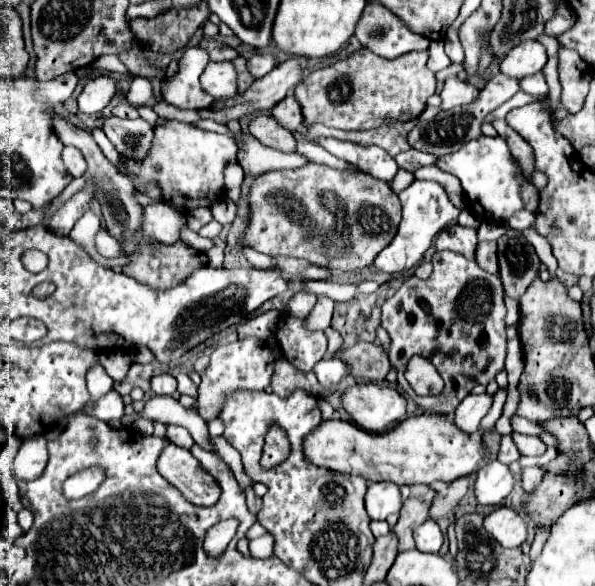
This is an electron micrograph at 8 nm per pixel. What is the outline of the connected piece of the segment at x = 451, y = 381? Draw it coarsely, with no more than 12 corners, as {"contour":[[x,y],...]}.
{"contour":[[436,252],[428,280],[382,306],[398,386],[404,360],[442,380],[424,412],[448,416],[504,370],[498,276]]}

